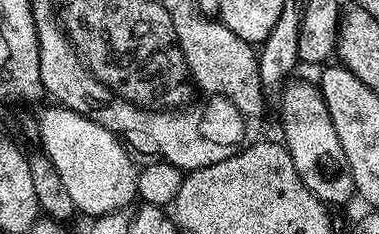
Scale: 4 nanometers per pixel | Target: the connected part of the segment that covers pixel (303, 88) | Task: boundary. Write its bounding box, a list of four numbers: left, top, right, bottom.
[280,82,355,205]

